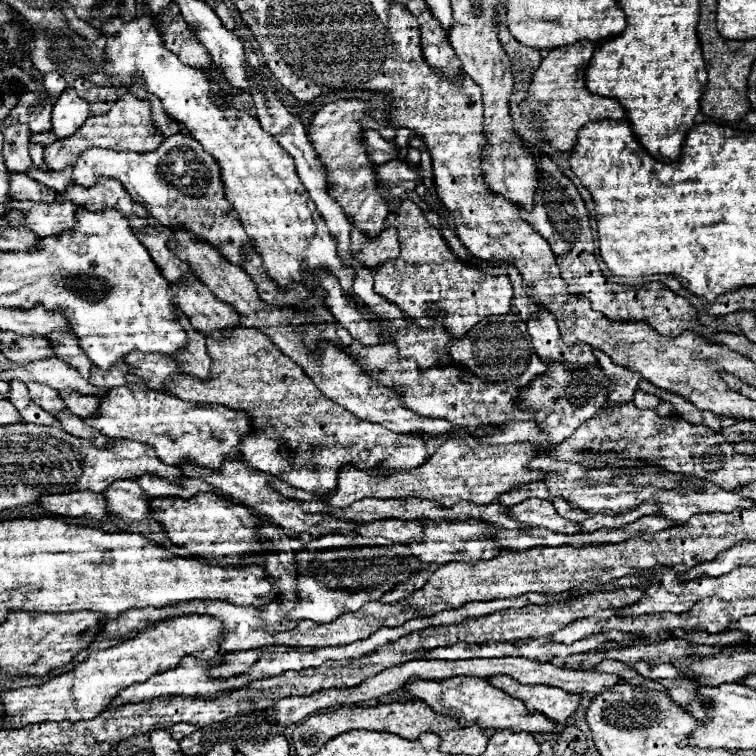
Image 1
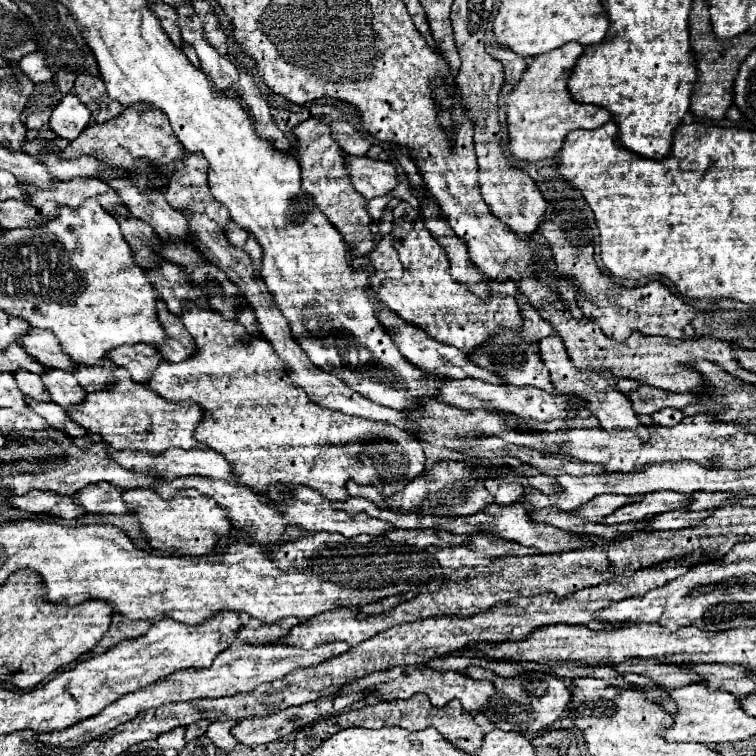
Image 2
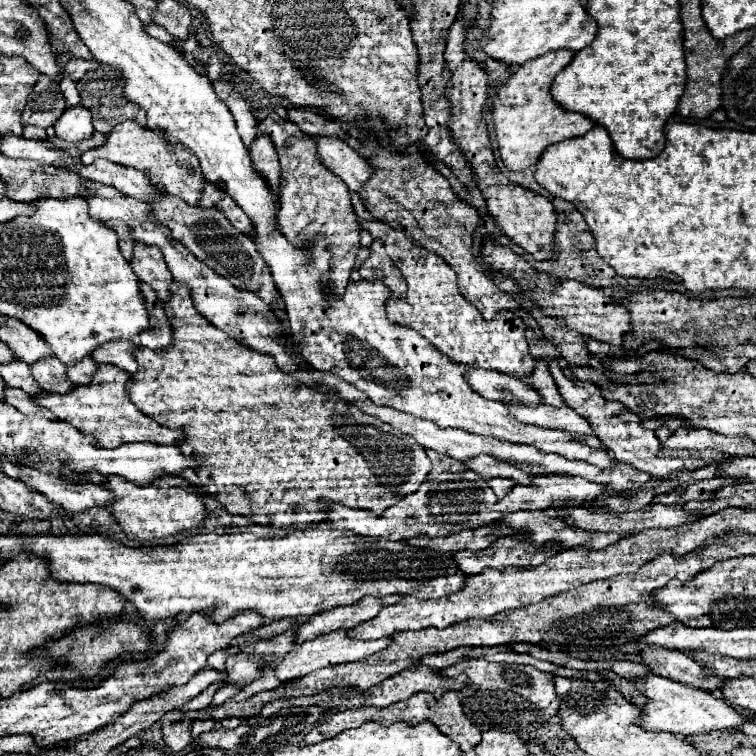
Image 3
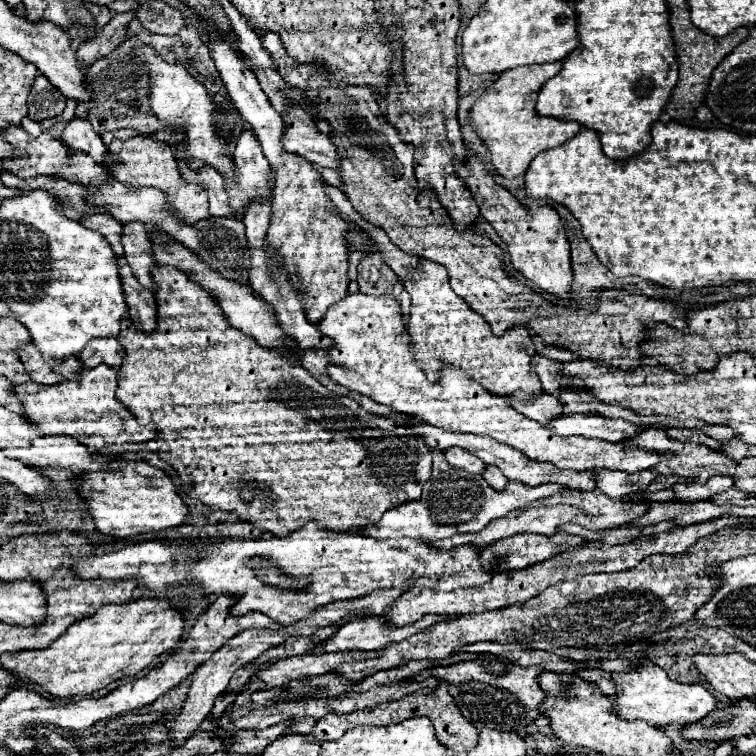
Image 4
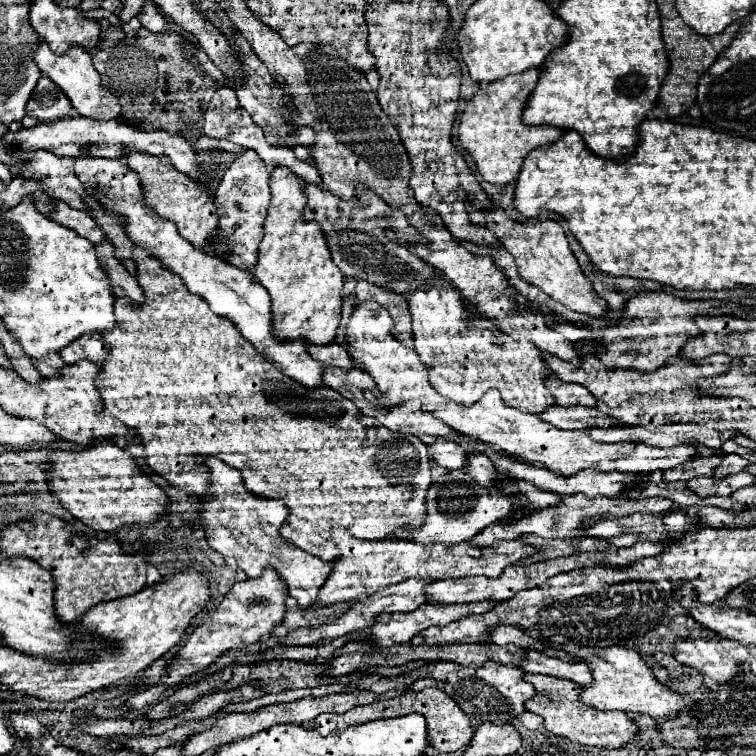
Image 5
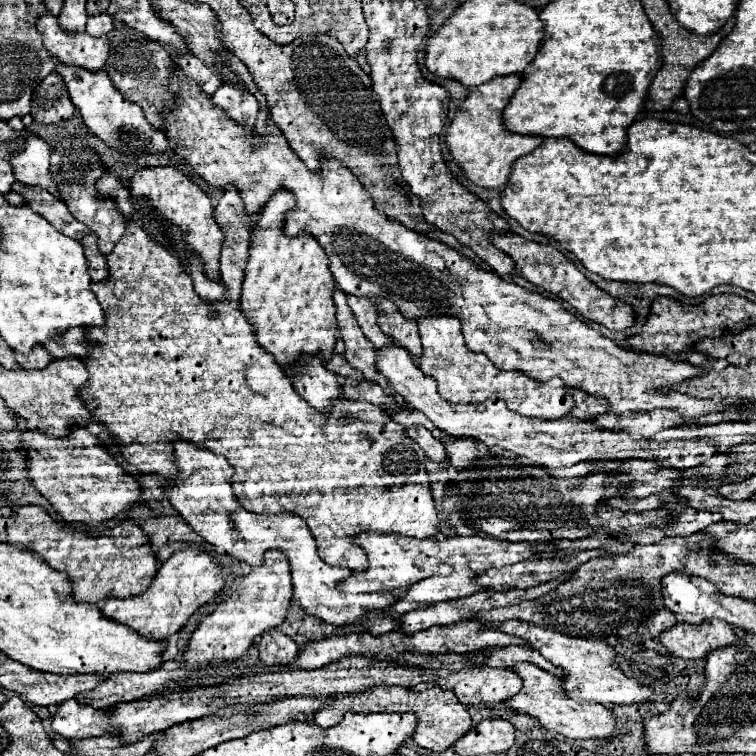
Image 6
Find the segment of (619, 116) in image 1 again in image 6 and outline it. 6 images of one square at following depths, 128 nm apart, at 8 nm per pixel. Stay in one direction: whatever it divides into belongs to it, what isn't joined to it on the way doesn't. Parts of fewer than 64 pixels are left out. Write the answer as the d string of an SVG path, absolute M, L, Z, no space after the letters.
M496 76L490 82L470 88L466 100L458 106L456 116L446 130L446 146L452 154L452 160L462 168L464 176L482 188L502 188L508 182L512 164L516 158L532 152L542 144L540 136L520 136L512 134L502 124L502 112L520 84L520 76Z

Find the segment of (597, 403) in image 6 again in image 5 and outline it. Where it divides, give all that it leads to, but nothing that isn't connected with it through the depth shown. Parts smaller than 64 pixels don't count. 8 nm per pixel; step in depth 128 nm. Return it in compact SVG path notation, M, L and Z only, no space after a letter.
M554 374L546 380L548 390L554 392L556 404L560 406L590 406L596 408L596 398L580 384L566 384L560 378L556 378Z

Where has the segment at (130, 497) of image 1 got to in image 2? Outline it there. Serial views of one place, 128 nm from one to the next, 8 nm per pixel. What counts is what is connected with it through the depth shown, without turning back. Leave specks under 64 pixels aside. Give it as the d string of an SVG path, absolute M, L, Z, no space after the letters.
M98 482L98 484L86 486L78 494L74 494L72 500L74 500L74 504L82 506L90 514L126 514L126 512L130 512L122 500L122 490L108 482Z

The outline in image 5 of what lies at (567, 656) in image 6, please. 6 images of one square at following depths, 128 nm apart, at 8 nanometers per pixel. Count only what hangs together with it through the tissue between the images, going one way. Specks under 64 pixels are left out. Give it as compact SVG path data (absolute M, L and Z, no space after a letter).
M564 644L564 646L560 646L560 650L564 650L568 656L574 656L574 662L588 664L588 668L592 672L592 684L582 686L580 702L584 702L592 708L650 714L652 718L664 718L664 716L678 714L684 708L694 708L692 700L662 686L654 678L652 670L644 664L644 660L640 658L640 654L636 650L622 648L622 646L596 648L596 646L580 646L580 644Z

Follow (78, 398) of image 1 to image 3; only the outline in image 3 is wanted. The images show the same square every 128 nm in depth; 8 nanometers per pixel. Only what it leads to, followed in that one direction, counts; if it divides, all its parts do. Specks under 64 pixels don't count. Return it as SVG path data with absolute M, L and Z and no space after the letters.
M54 356L40 358L36 364L30 366L30 372L44 392L66 394L74 390L74 384L66 376L66 366L60 360L56 360Z

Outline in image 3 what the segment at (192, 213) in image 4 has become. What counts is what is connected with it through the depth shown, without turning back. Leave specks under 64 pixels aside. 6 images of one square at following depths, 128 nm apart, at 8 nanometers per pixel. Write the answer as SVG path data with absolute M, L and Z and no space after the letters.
M126 120L126 122L118 124L106 136L106 144L104 146L88 150L80 158L82 158L84 164L92 164L98 158L106 158L106 160L110 160L114 164L136 168L136 170L144 172L150 178L150 182L162 194L178 196L188 206L196 206L200 202L200 196L204 192L204 184L206 184L206 180L204 180L204 176L200 172L198 160L196 160L196 156L192 156L192 152L188 152L182 146L176 146L174 150L168 150L168 144L166 144L164 134L160 130L148 130L148 128L144 130L140 124L136 124L132 120Z

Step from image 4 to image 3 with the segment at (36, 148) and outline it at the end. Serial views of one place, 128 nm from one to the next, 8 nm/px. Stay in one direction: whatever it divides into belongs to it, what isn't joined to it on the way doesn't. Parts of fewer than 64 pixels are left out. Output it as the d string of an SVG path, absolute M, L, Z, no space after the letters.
M72 156L70 160L64 160L64 166L70 170L76 170L76 174L82 178L108 184L118 192L122 192L124 196L144 200L144 202L152 200L152 196L156 198L156 188L150 184L148 176L142 176L138 170L116 166L116 164L110 164L108 160L96 160L94 164L84 166L80 156Z

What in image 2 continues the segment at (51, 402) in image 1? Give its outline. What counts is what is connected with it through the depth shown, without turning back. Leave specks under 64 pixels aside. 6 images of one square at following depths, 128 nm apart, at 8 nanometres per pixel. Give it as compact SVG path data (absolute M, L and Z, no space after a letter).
M16 372L16 384L24 396L34 398L36 402L50 402L50 394L42 384L42 378L30 372Z

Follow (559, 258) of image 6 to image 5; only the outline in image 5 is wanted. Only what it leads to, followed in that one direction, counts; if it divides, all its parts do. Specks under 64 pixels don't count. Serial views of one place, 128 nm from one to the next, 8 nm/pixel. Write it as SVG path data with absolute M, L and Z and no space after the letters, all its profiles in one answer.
M494 206L492 210L484 210L480 214L478 212L470 214L470 218L472 218L472 222L484 224L486 228L490 228L494 232L494 236L500 240L500 244L514 256L514 260L518 264L518 272L528 284L538 286L550 298L562 302L564 306L568 306L574 312L582 312L588 316L602 316L608 310L606 300L602 300L596 294L596 290L592 290L594 288L592 282L584 276L582 268L578 266L578 262L566 242L566 236L562 232L542 232L534 224L512 222L506 216L506 212L500 210L498 206Z

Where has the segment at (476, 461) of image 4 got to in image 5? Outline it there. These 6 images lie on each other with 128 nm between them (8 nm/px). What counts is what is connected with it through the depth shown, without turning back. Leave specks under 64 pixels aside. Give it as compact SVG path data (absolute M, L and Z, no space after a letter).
M438 438L434 444L430 444L428 452L438 466L448 470L456 470L466 464L466 454L462 452L462 446L446 438Z

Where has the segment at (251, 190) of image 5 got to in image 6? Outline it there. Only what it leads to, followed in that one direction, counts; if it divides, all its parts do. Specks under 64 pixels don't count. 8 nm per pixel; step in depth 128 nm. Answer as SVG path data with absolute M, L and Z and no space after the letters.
M228 188L216 206L214 218L224 232L220 264L226 266L222 278L224 286L228 288L228 296L222 302L210 302L196 296L192 278L184 270L182 262L162 244L154 242L142 228L142 222L128 222L124 236L106 256L108 280L92 282L92 290L100 300L108 320L104 322L104 328L84 330L88 342L94 344L92 352L84 358L88 368L88 384L80 388L84 406L98 424L108 428L108 434L114 438L114 442L122 446L120 454L124 454L126 462L134 464L144 474L155 474L162 478L176 476L172 442L178 438L190 440L192 444L226 456L226 460L234 466L231 483L234 489L240 488L240 504L258 514L300 514L316 540L318 556L326 564L364 572L364 568L368 568L368 556L354 540L354 536L360 532L384 530L414 538L436 536L440 530L440 518L424 474L424 452L416 444L410 444L400 452L388 450L374 456L366 454L364 458L342 458L340 452L344 450L340 444L334 444L334 420L346 420L352 416L352 402L336 400L334 412L330 414L316 412L308 406L308 402L296 394L290 378L280 370L272 356L268 356L268 352L256 344L252 326L238 308L238 302L234 302L240 296L244 268L248 262L250 236L258 216L248 216L244 212L240 192L236 188Z

